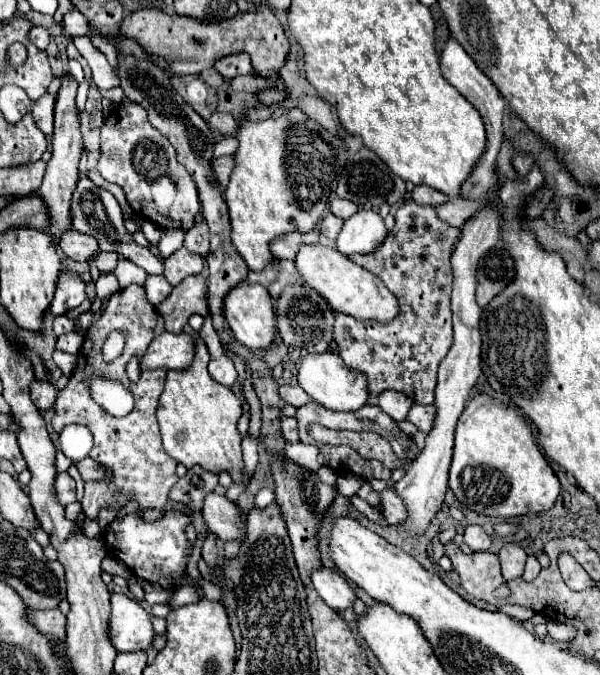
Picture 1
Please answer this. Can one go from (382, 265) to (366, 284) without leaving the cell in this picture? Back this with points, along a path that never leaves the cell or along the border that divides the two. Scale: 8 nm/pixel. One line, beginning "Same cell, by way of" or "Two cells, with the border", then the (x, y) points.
Two cells, with the border (399, 308), (397, 297), (391, 293), (390, 289), (385, 287), (383, 281), (369, 273), (366, 269), (363, 269), (360, 265), (353, 263), (349, 256)

